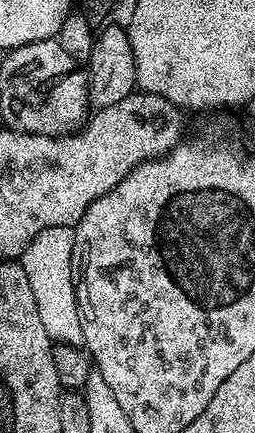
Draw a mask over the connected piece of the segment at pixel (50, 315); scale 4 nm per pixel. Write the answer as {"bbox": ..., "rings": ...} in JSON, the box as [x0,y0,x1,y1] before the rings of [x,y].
{"bbox":[20,228,83,347],"rings":[[[46,228],[26,247],[20,257],[24,274],[28,274],[28,286],[32,286],[32,298],[36,298],[36,310],[40,314],[40,322],[44,322],[44,330],[48,330],[51,341],[60,344],[71,344],[83,347],[82,321],[80,304],[74,301],[76,296],[76,253],[74,251],[74,228]]]}

